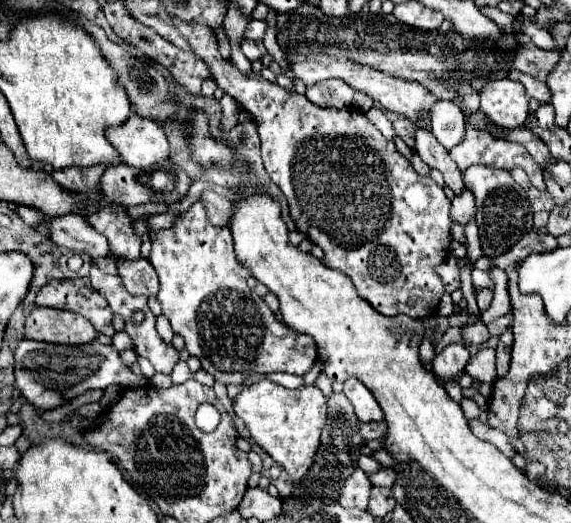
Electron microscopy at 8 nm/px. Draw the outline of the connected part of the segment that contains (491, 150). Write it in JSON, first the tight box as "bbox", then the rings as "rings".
{"bbox":[449,126,545,190],"rings":[[[467,126],[465,140],[449,150],[449,156],[457,162],[459,170],[465,172],[471,164],[487,164],[495,168],[511,170],[513,166],[521,166],[531,184],[537,190],[545,190],[541,168],[535,164],[535,160],[529,156],[525,146],[509,142],[509,140],[497,140],[489,134],[483,134],[481,130],[471,130]]]}

